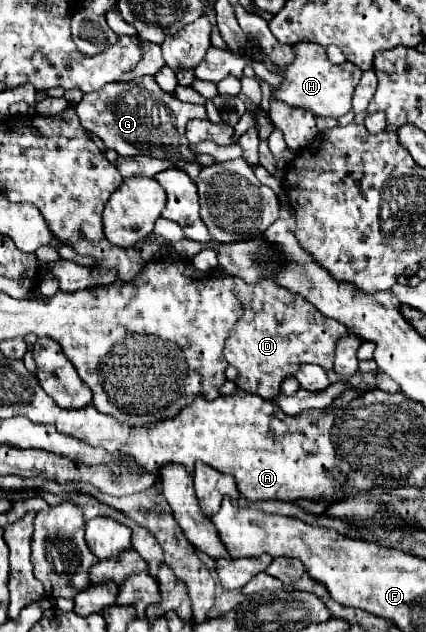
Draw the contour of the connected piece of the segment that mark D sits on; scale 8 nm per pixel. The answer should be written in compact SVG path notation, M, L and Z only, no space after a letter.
M236 277L234 291L244 307L244 315L236 321L236 331L226 339L224 357L238 369L238 389L264 399L274 399L280 393L280 383L296 373L296 365L308 361L324 367L326 371L332 369L336 341L348 333L344 325L324 317L300 295L278 287L270 279L248 285Z

